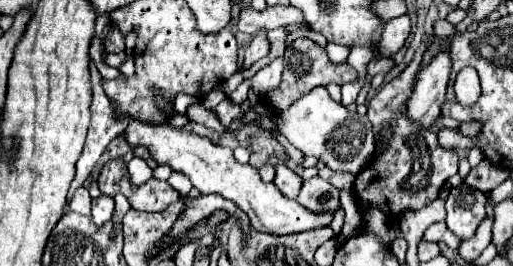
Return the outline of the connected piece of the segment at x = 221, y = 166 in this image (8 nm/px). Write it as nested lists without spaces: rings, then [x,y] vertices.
[[[131,121],[125,129],[127,141],[131,145],[145,145],[149,147],[153,159],[163,165],[169,163],[173,171],[185,173],[193,187],[201,193],[219,193],[225,199],[237,203],[251,219],[251,226],[259,232],[273,235],[289,235],[317,227],[325,227],[331,223],[333,213],[311,213],[301,207],[297,201],[287,199],[273,183],[263,183],[259,171],[251,165],[239,165],[233,159],[233,151],[221,145],[211,143],[207,137],[199,137],[193,133],[177,131],[171,127],[151,127],[141,121]]]

